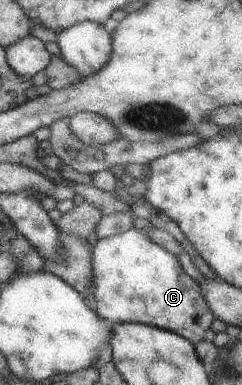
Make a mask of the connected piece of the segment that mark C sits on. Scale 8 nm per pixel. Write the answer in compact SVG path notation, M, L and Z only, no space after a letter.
M132 226L123 232L97 239L95 244L93 244L93 248L90 249L90 265L91 280L93 280L93 298L95 299L93 308L95 308L95 313L101 319L106 318L112 323L139 323L158 329L168 330L169 332L182 336L184 339L192 342L193 345L195 345L199 340L203 340L203 333L209 328L211 320L213 320L214 316L207 308L202 294L198 289L198 284L193 279L191 279L191 277L189 277L183 271L183 269L181 269L181 265L174 254L167 252L163 247L160 247L157 243L154 243L148 236L145 236L143 230L139 230Z

